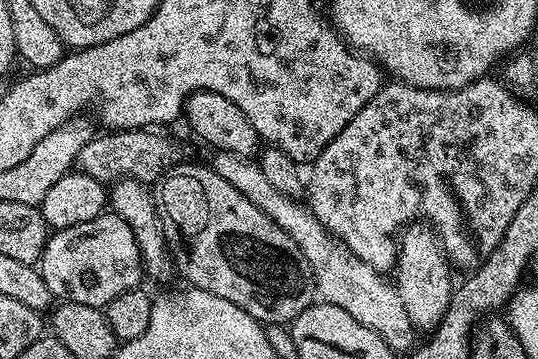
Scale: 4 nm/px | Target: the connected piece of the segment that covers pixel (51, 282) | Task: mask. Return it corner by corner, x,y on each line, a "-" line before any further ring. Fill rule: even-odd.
113,212
97,214
92,220
84,220
84,224
76,224
72,228
54,230
46,240
40,259
40,269
44,276
44,284
54,293
55,299
76,304
88,304
105,308
120,292
128,292
139,285
144,278
140,248
136,244
136,236
132,236
132,228
124,224
121,216

